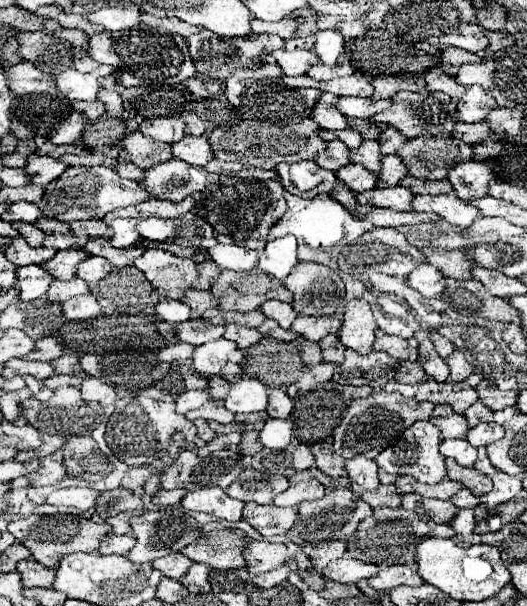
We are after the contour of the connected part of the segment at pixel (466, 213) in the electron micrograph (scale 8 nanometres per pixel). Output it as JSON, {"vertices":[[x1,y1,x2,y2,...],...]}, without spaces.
{"vertices":[[455,193,417,195,417,201,413,205,415,205,415,211,437,213,439,217,449,219,449,223,459,227,469,227,483,217,483,213,477,207,469,205,467,201,461,201]]}

